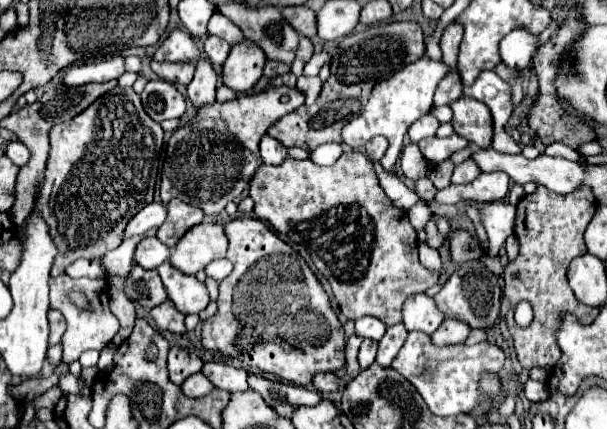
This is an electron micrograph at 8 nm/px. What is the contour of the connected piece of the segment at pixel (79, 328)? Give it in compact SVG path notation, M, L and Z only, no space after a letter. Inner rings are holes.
M56 276L50 280L50 308L56 308L64 314L66 322L68 322L68 328L62 336L62 348L64 348L64 354L62 354L62 362L64 364L70 364L74 360L78 360L78 356L84 352L84 350L104 350L112 338L116 336L120 324L116 320L116 316L110 312L110 306L108 306L108 282L106 280L90 280L90 278L70 278L70 276ZM76 290L76 292L82 292L90 304L88 310L84 308L78 308L72 300L70 300L70 292Z

